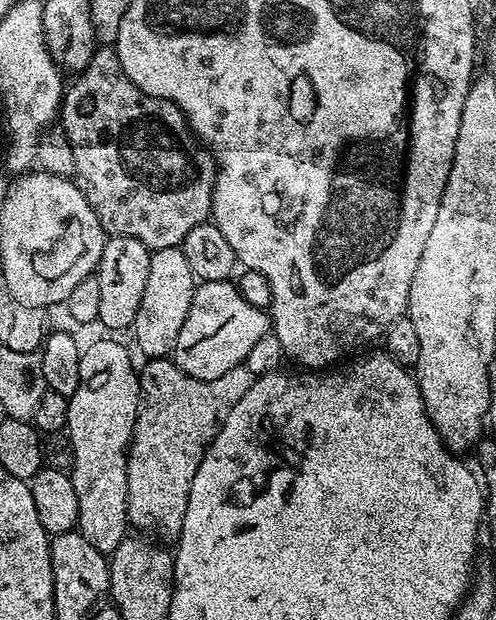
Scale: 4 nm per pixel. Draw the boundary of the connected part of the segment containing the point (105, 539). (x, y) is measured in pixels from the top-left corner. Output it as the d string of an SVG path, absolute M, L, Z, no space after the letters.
M97 339L81 352L79 360L79 389L68 396L67 436L73 446L71 474L75 485L75 497L79 497L79 517L76 530L80 531L95 549L112 553L127 538L130 530L127 513L127 457L129 442L133 440L133 426L137 411L141 408L141 381L138 368L133 368L133 359L121 343L113 339Z

